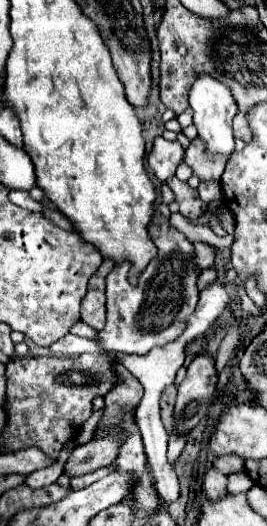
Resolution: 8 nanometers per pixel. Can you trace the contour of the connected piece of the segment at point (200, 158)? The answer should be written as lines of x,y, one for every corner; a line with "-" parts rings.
200,137
192,139
190,147
186,149
186,157
184,163
192,167
194,175
200,177
200,181
216,181
222,177
224,167
226,167
226,159
220,155
212,155
204,149
204,141
200,141

